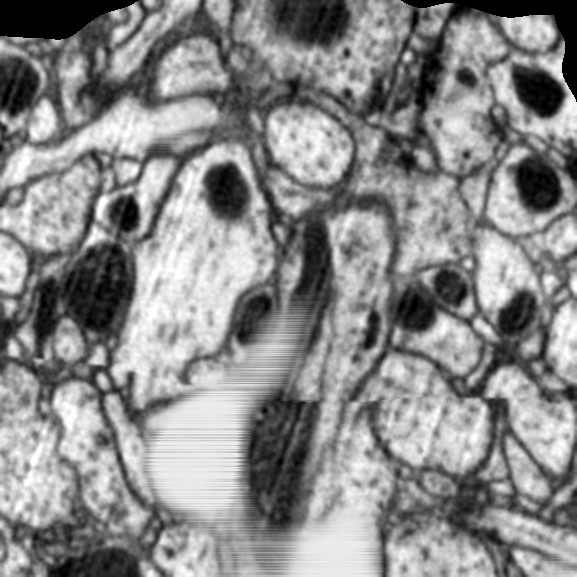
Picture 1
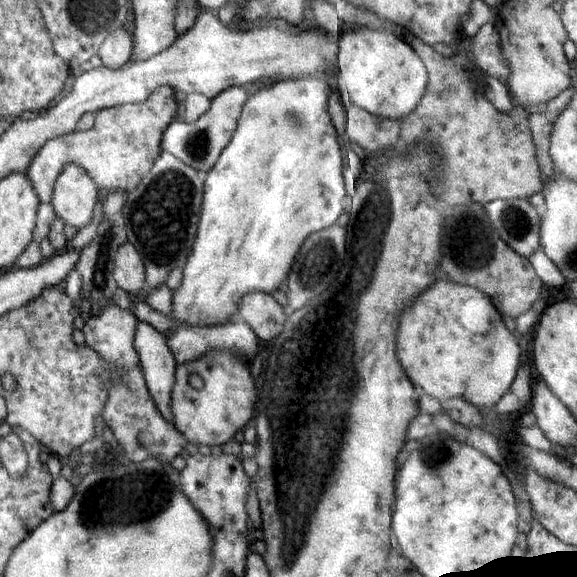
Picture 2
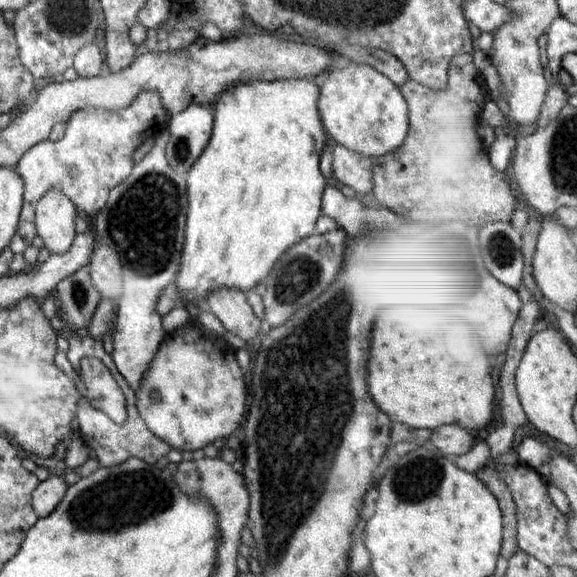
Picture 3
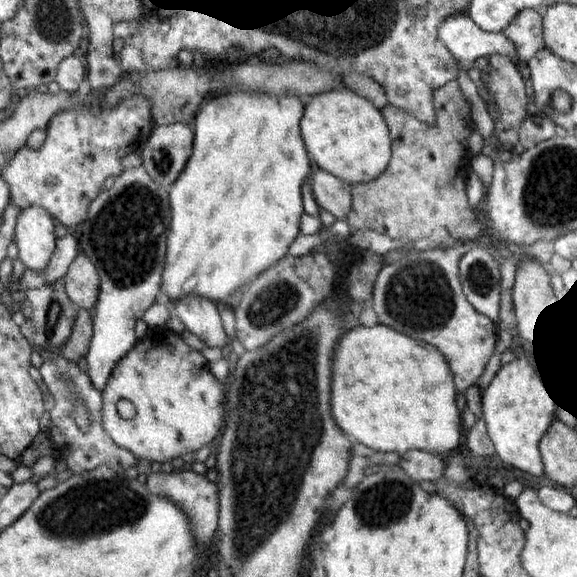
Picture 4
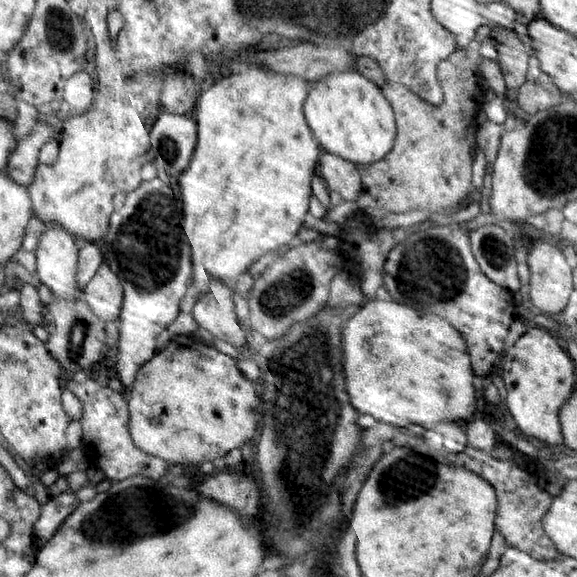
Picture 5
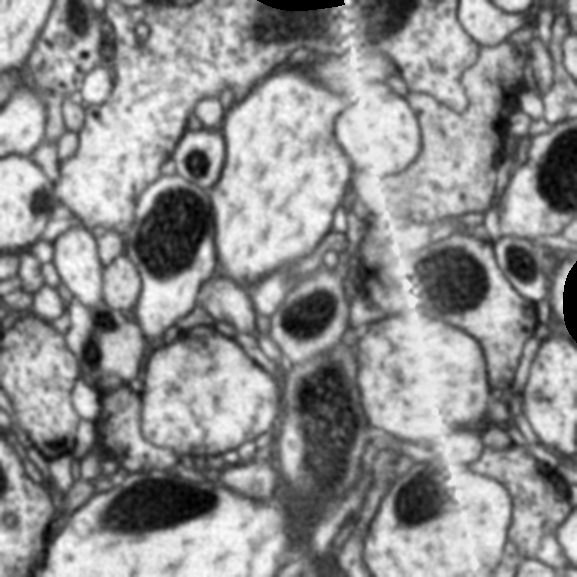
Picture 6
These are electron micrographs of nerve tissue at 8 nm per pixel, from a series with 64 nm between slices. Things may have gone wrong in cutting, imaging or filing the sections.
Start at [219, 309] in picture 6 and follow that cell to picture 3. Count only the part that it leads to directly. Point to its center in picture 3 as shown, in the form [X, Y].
[229, 305]

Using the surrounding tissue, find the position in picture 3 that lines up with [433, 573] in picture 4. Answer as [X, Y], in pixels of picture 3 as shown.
[470, 547]

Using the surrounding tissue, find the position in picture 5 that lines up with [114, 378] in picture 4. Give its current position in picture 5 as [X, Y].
[141, 389]

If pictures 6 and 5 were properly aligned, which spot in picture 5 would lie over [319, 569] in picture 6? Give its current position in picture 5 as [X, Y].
[309, 571]

